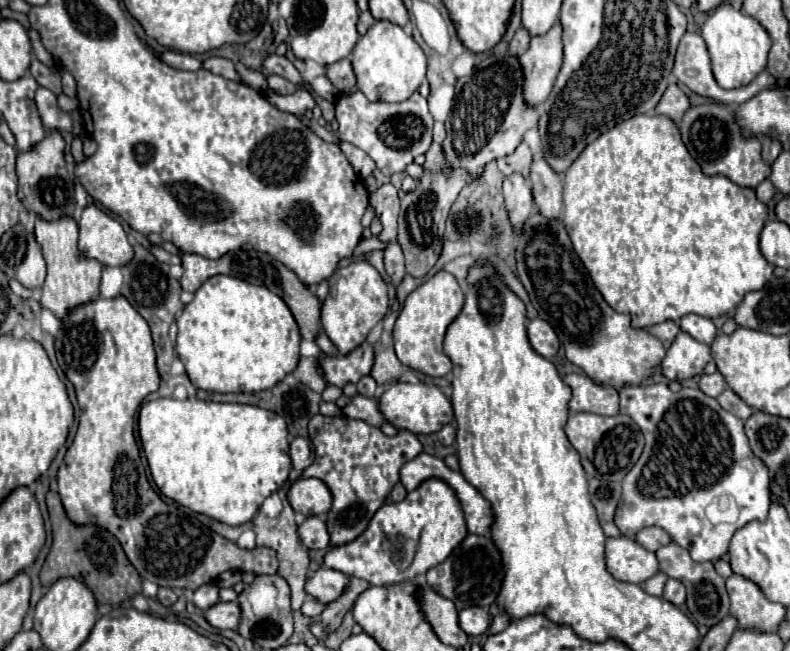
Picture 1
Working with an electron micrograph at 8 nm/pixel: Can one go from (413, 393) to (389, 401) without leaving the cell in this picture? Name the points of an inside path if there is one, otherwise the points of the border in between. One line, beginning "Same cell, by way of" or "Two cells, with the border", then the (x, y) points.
Same cell, by way of (402, 401)

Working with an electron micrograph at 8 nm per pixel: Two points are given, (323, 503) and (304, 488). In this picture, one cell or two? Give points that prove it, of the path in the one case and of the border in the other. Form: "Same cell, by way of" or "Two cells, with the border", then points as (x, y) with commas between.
Same cell, by way of (307, 488)

